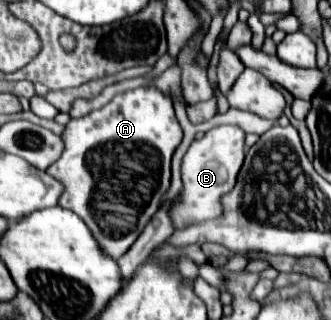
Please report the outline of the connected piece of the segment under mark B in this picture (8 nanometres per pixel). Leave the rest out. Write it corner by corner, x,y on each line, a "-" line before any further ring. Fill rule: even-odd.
216,126
204,134
204,138
194,140
188,148
188,152
182,158
182,190
176,196
176,202
170,206
170,218
174,220
174,230
180,230
184,226
206,222
212,218
218,218
218,214
224,210
220,204
220,198
232,190
236,184
238,172
242,168
246,150
244,150
244,132
238,126

